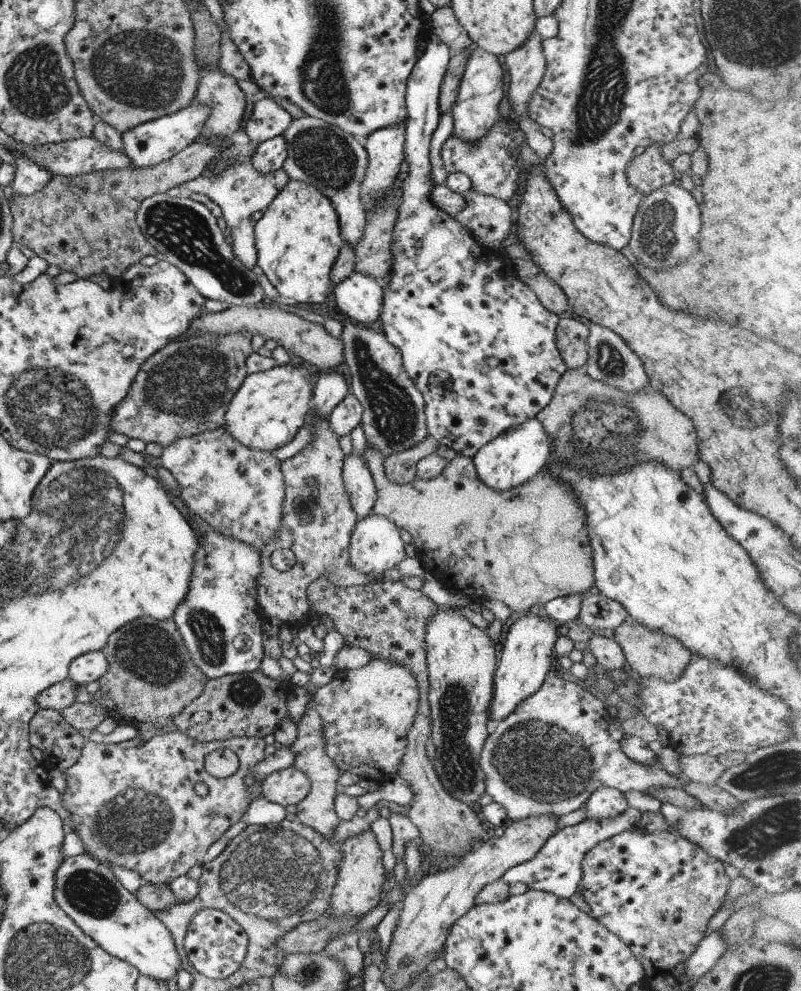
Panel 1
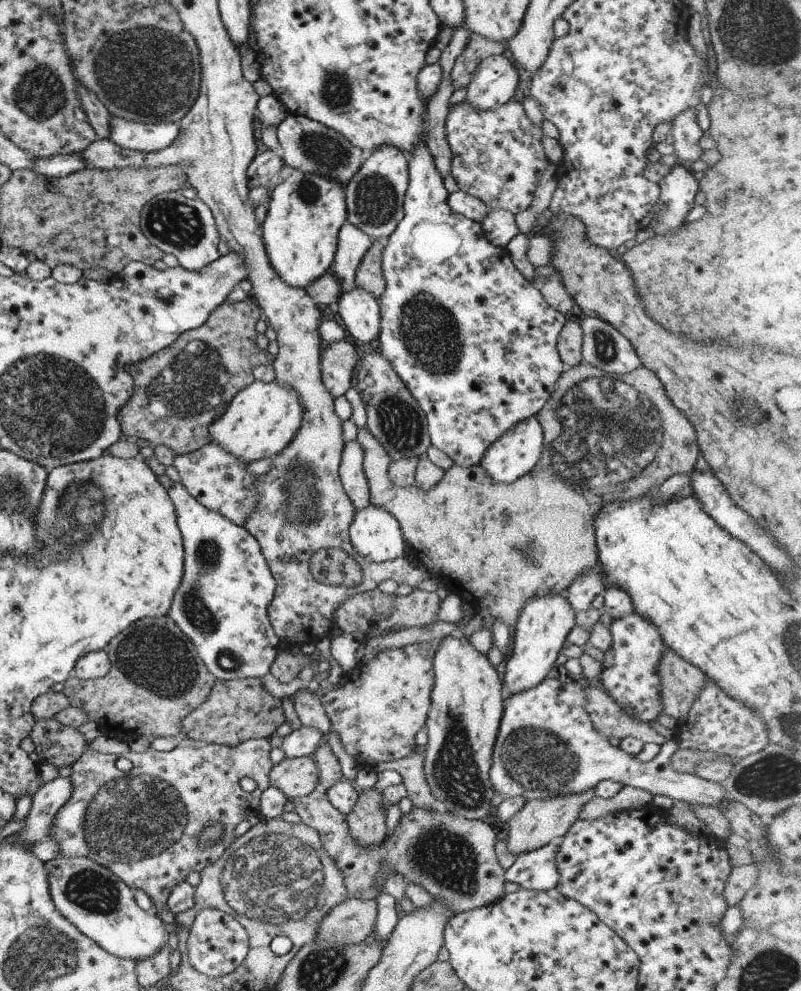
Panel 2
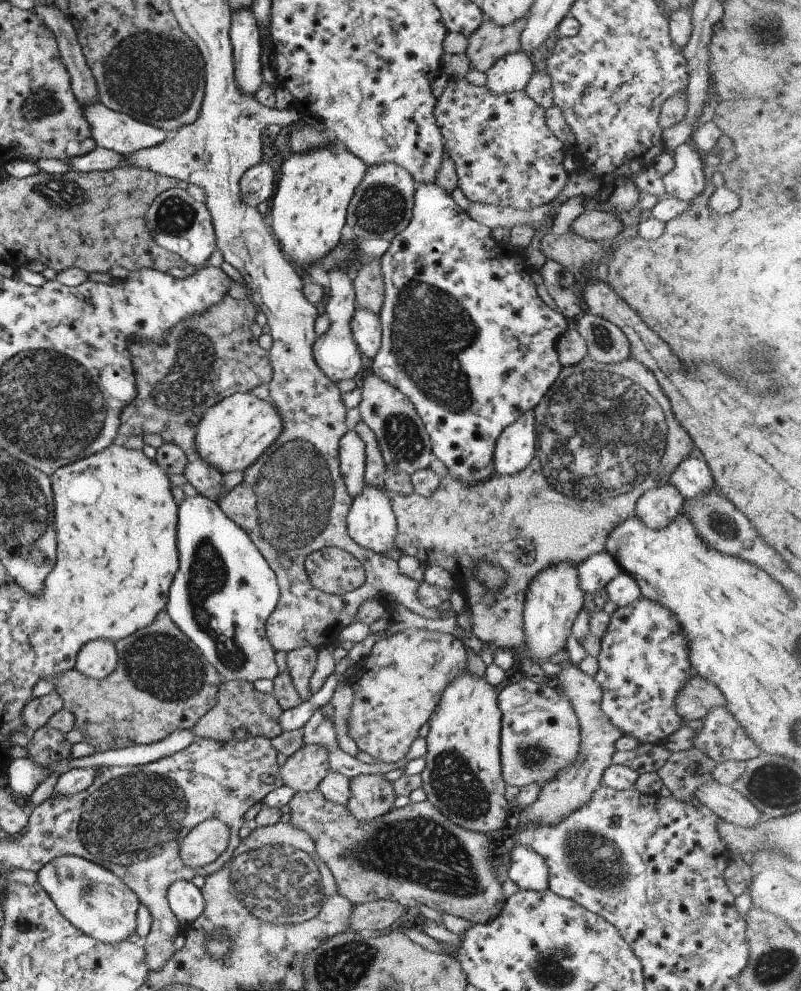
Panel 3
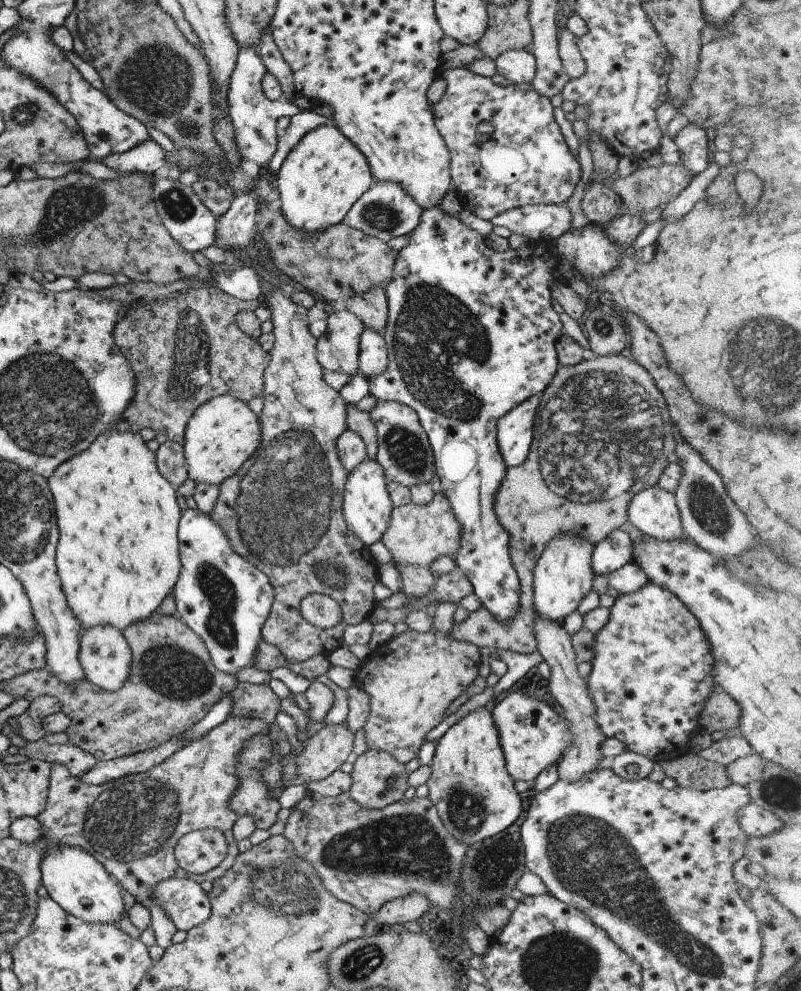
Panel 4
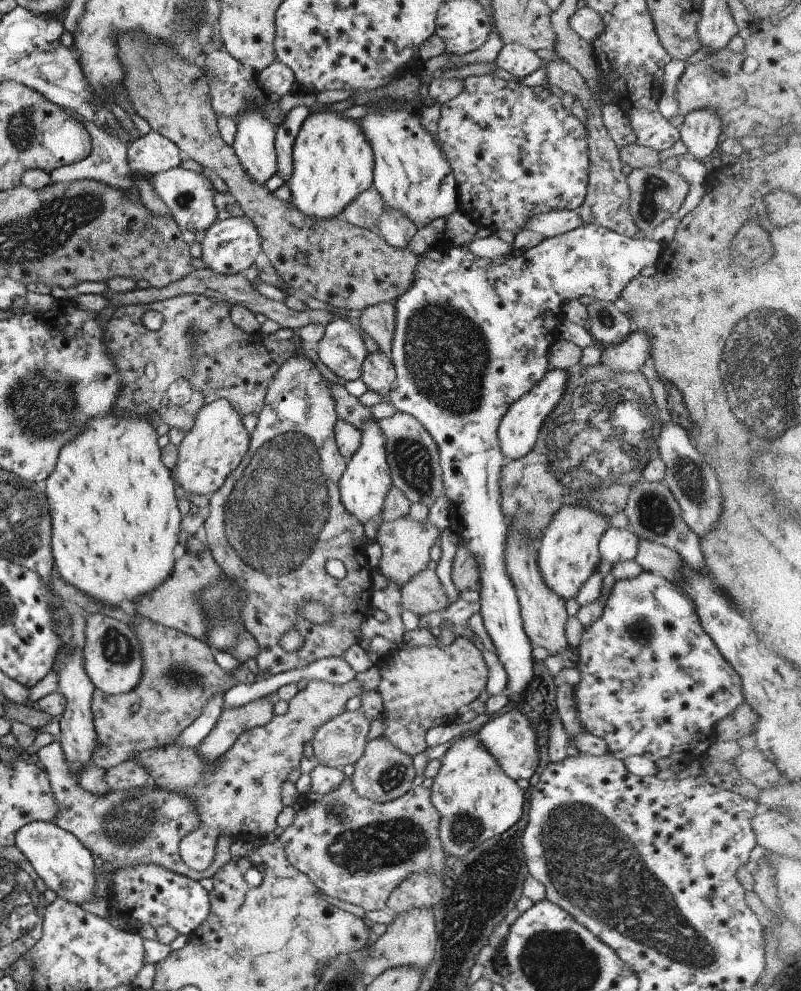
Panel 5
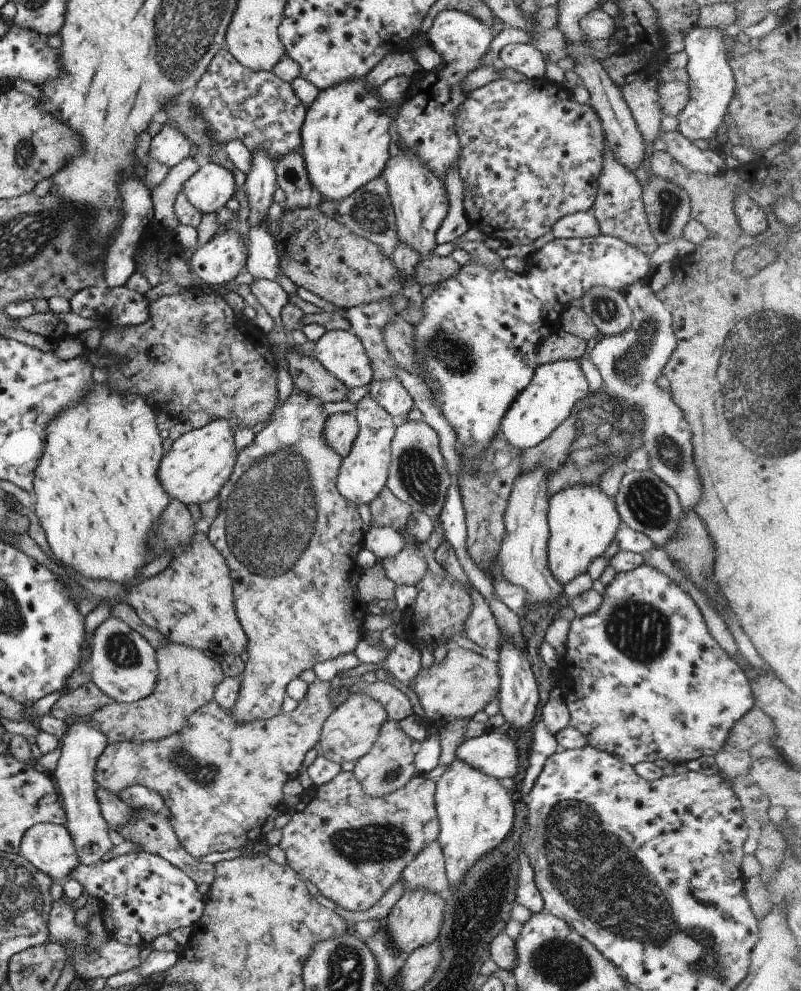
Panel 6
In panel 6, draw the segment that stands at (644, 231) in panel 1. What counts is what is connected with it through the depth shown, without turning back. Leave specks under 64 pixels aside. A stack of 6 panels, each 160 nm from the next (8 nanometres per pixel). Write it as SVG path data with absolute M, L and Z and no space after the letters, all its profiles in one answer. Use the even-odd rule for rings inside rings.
M694 26L690 32L683 36L683 50L687 56L686 67L684 69L688 74L687 86L689 96L685 106L676 116L676 130L689 142L695 142L695 140L707 140L710 145L715 144L715 130L722 124L727 104L729 104L729 100L733 98L735 82L733 81L733 75L731 74L729 65L727 65L727 60L724 54L724 42L722 41L722 36L725 35L724 29L725 27L722 26L716 28L700 28Z

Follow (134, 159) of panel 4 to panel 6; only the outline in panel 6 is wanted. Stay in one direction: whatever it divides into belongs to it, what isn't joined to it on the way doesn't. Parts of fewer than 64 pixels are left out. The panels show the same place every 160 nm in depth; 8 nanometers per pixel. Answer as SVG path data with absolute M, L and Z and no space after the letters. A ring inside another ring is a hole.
M167 119L158 134L150 139L149 154L158 163L173 167L189 154L190 145L190 140Z

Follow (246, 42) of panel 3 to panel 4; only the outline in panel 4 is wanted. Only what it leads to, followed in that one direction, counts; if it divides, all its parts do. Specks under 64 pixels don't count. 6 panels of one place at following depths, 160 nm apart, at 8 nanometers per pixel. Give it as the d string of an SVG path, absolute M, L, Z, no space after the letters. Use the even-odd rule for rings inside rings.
M239 46L235 65L229 78L229 88L227 88L227 110L229 110L229 120L233 124L233 138L237 146L237 154L242 160L251 160L257 166L263 168L268 166L277 143L275 124L281 116L291 116L302 112L289 101L282 99L271 101L265 99L261 89L261 78L265 76L266 69L261 58L255 52L253 46Z

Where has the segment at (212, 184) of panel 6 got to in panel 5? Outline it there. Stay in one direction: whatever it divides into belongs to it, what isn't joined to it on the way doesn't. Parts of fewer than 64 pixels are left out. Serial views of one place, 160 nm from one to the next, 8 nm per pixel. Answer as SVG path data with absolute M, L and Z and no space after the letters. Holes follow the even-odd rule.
M175 167L151 176L151 182L157 196L165 203L171 212L171 219L178 227L195 233L196 230L205 230L217 219L213 202L215 190L211 181L202 173Z

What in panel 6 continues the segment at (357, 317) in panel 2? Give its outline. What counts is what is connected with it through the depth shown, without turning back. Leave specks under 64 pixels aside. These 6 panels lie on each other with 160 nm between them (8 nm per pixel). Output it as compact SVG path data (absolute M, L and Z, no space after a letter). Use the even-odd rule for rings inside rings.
M395 379L369 382L367 390L381 408L391 418L401 418L409 414L414 405L411 396L403 389L401 383Z

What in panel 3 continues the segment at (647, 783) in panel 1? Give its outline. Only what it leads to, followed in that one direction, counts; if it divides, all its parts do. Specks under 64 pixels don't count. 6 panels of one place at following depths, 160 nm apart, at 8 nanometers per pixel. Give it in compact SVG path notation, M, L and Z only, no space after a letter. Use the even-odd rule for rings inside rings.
M529 679L503 684L496 696L500 710L500 765L505 786L535 783L541 788L564 766L576 759L580 732L569 701L545 684ZM711 780L696 788L693 795L721 820L736 827L750 829L764 818L760 810L757 810L742 794L733 790L732 786Z

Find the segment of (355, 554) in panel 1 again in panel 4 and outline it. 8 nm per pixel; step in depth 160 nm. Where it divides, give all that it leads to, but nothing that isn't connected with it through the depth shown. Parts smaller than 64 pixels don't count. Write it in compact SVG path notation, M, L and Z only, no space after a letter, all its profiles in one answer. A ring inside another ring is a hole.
M373 459L363 460L353 471L347 474L342 498L342 518L353 534L363 541L365 546L381 540L390 521L393 510L386 490L387 481L384 479L381 466Z

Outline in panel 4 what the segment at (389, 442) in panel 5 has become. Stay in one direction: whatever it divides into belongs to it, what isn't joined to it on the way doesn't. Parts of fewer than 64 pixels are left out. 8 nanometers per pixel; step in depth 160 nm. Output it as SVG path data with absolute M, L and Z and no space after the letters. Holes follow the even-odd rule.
M377 401L369 412L376 428L376 459L384 479L411 489L414 485L429 483L434 477L434 459L428 438L412 408L393 401Z

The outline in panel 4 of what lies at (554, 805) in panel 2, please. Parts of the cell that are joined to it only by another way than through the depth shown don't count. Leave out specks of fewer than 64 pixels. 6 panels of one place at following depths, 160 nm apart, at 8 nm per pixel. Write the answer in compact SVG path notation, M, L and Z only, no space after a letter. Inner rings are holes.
M533 612L532 631L536 642L536 651L542 656L551 672L548 678L548 689L551 696L560 706L562 717L569 731L570 741L563 749L557 762L558 779L576 781L586 772L601 767L605 760L599 752L599 745L605 736L599 732L594 723L594 706L586 691L586 680L577 673L577 658L569 634L560 622L552 621L539 613Z

